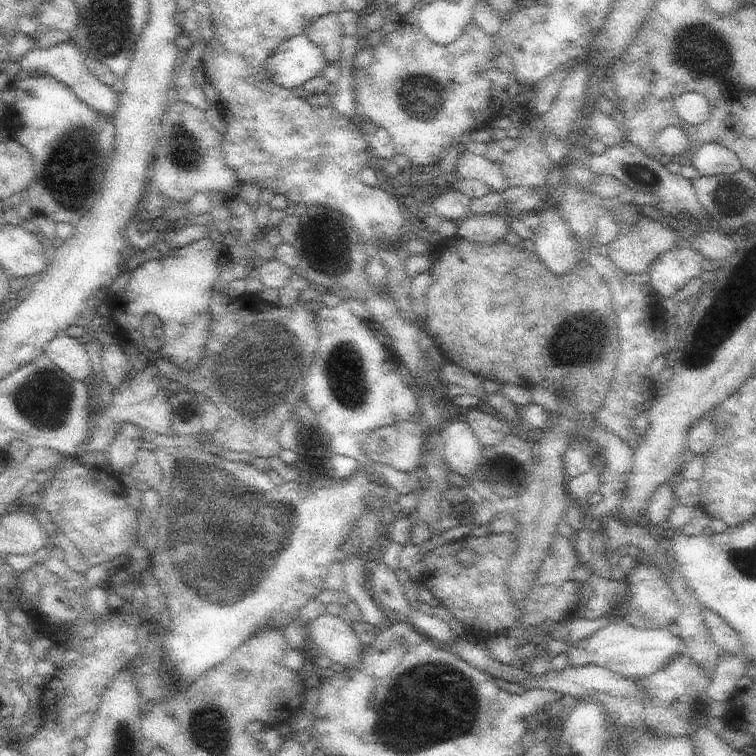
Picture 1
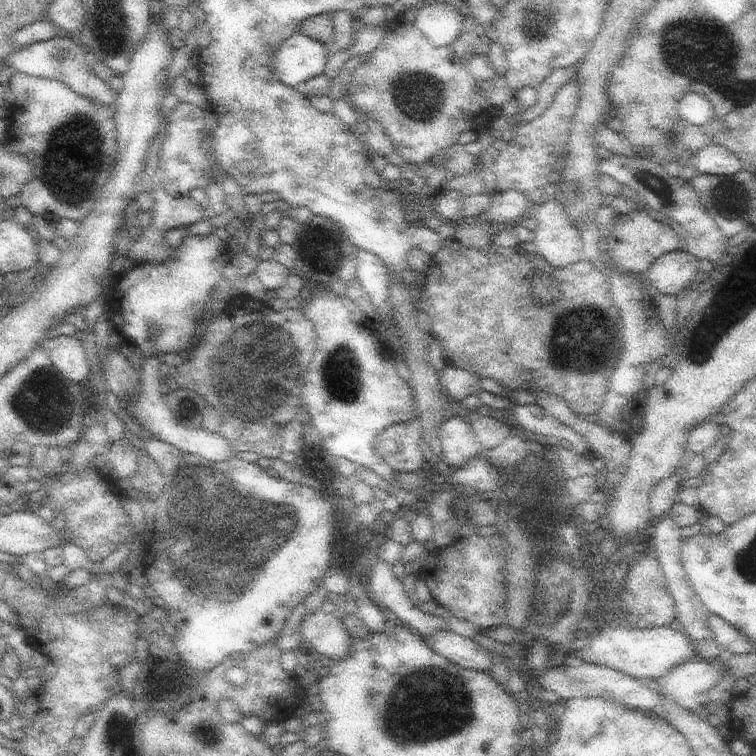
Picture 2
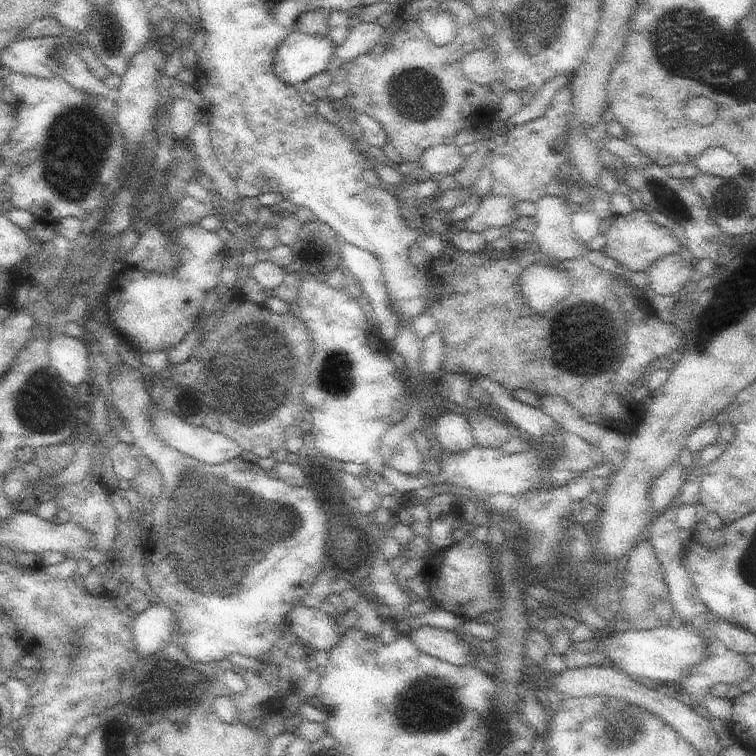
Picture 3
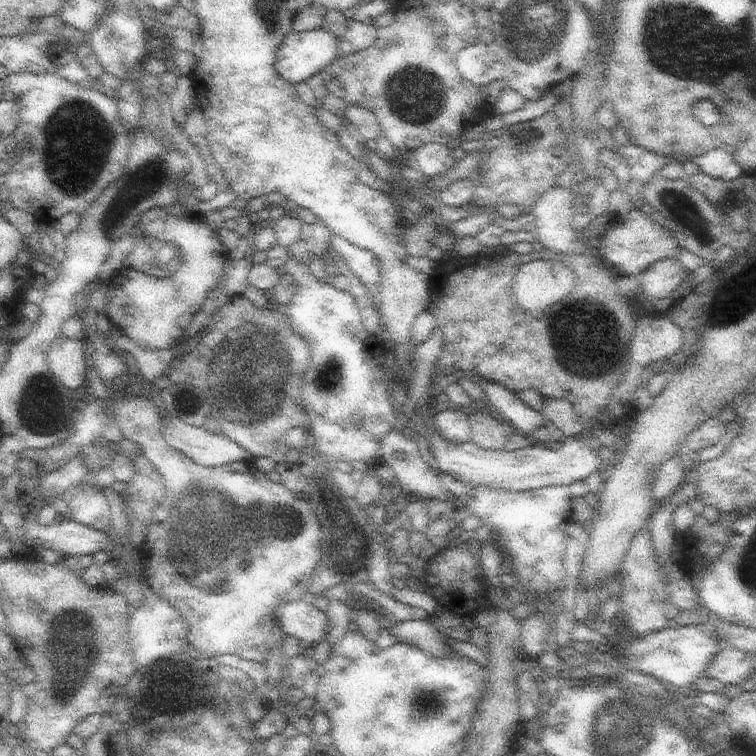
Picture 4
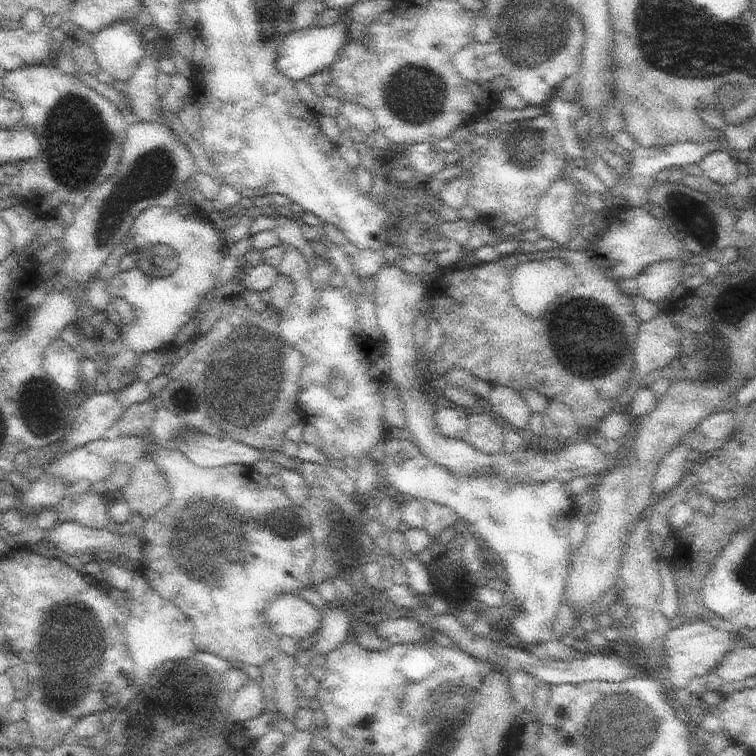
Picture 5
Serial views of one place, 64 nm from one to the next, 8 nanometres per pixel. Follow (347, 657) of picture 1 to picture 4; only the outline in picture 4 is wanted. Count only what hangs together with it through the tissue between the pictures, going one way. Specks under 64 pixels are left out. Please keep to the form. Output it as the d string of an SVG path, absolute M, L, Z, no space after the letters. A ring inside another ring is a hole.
M305 600L284 602L276 608L276 618L285 634L300 640L308 650L328 638L328 616Z

